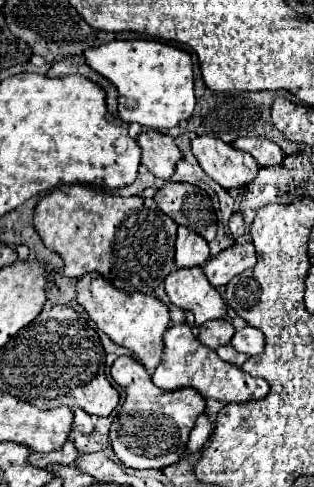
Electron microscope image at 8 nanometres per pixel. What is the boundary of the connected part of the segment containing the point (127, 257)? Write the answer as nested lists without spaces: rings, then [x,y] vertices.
[[[69,185],[39,201],[33,223],[45,247],[63,259],[63,273],[73,279],[97,271],[127,293],[153,293],[175,269],[177,223],[159,211],[153,199],[115,197],[87,185]]]

